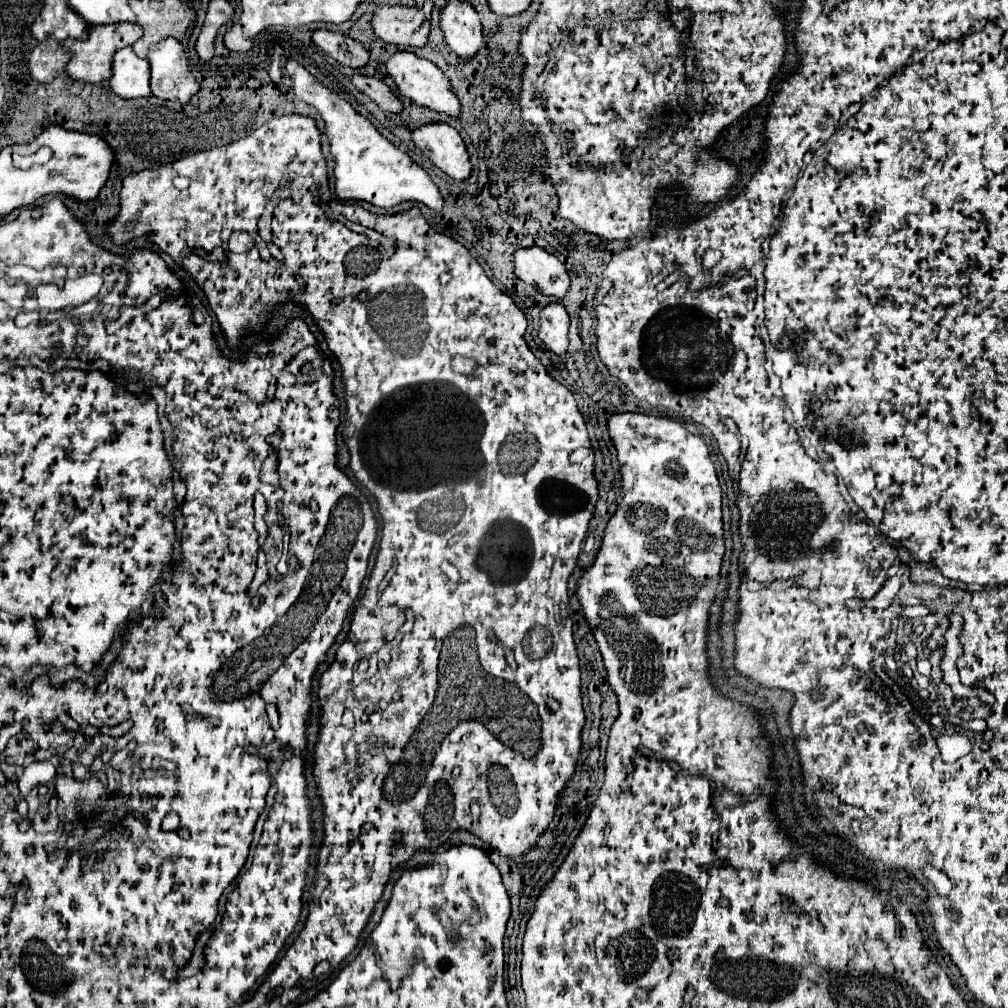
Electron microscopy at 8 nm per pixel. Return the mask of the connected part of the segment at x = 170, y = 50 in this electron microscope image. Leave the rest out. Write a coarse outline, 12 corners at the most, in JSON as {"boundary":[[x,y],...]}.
{"boundary":[[176,38],[148,52],[152,94],[190,102],[200,90]]}

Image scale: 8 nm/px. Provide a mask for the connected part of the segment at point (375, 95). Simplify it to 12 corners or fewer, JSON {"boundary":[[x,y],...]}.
{"boundary":[[352,76],[352,84],[382,110],[400,114],[400,98],[378,78]]}

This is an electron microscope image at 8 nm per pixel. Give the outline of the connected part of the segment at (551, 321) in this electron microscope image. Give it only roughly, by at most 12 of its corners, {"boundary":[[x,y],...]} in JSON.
{"boundary":[[560,302],[540,314],[540,338],[554,352],[568,348],[570,316]]}

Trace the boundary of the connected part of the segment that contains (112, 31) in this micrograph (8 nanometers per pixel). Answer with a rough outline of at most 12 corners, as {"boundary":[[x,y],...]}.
{"boundary":[[132,22],[92,26],[68,38],[66,72],[84,82],[112,76],[114,52],[142,36]]}

